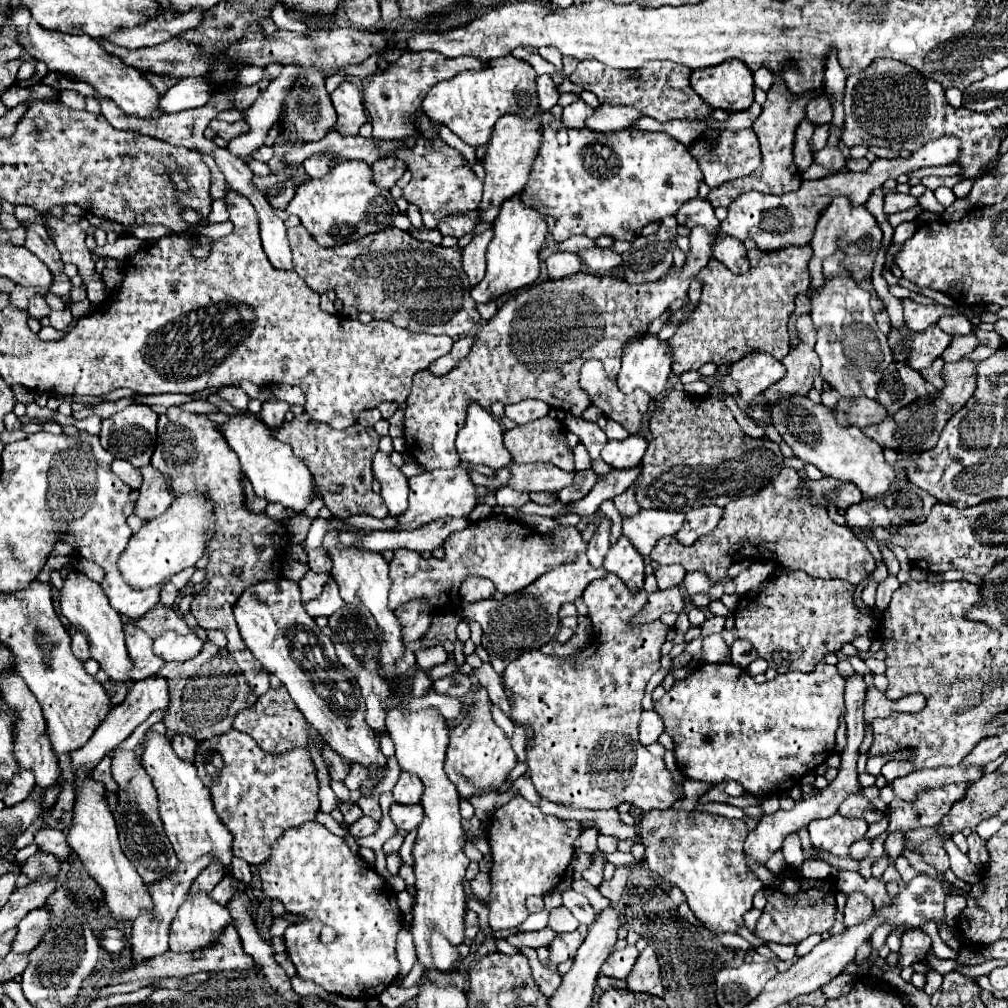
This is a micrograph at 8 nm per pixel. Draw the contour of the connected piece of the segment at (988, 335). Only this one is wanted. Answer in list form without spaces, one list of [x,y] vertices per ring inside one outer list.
[[[977,330],[979,334],[979,342],[981,344],[985,344],[985,346],[991,346],[991,348],[999,348],[1001,344],[1003,344],[1003,340],[1001,340],[1001,336],[997,334],[997,332],[983,332],[983,330]]]

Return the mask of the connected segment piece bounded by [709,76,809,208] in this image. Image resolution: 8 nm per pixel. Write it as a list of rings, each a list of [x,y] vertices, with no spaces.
[[[775,76],[775,84],[767,92],[767,102],[763,104],[763,112],[753,124],[753,130],[761,142],[763,164],[759,166],[759,170],[755,170],[755,174],[749,174],[745,178],[727,182],[727,184],[711,190],[709,202],[713,208],[729,206],[737,196],[741,196],[743,192],[749,192],[749,190],[757,190],[763,194],[787,194],[801,186],[801,174],[795,170],[795,164],[793,164],[793,140],[795,140],[795,130],[797,130],[799,122],[803,120],[803,110],[805,110],[807,102],[809,102],[809,98],[793,98],[793,94],[785,90],[783,78]]]

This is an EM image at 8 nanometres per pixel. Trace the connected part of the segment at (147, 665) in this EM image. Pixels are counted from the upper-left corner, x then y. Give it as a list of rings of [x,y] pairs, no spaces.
[[[125,624],[125,644],[133,662],[133,670],[129,674],[133,682],[145,680],[163,668],[163,658],[153,654],[153,640],[135,624]]]

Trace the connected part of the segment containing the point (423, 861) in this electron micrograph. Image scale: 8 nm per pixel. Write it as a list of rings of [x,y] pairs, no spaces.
[[[391,708],[387,710],[387,730],[395,744],[399,766],[407,772],[417,774],[425,784],[421,796],[425,818],[417,828],[417,842],[413,848],[417,904],[411,934],[417,944],[417,956],[429,970],[433,968],[431,952],[427,946],[431,930],[437,928],[445,938],[449,938],[449,942],[463,942],[463,914],[467,910],[463,878],[469,866],[469,858],[463,852],[465,830],[461,826],[459,816],[459,794],[443,770],[445,748],[449,744],[449,726],[443,718],[439,718],[439,714],[435,714],[435,710],[421,710],[407,714],[403,710]]]

